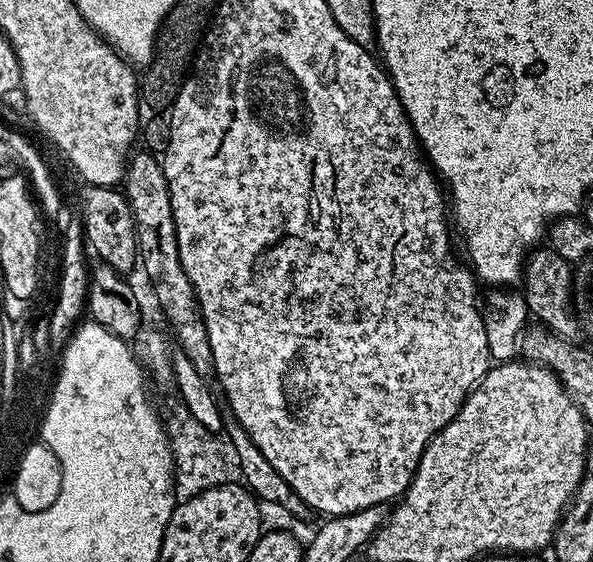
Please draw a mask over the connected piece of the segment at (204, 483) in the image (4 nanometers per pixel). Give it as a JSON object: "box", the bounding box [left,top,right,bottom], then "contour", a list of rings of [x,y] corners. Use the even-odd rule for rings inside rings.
{"box":[165,422,243,504],"contour":[[[201,422],[174,424],[166,426],[165,430],[171,445],[172,488],[176,504],[189,502],[205,489],[215,488],[217,485],[243,482],[240,455],[224,433],[208,430]]]}

